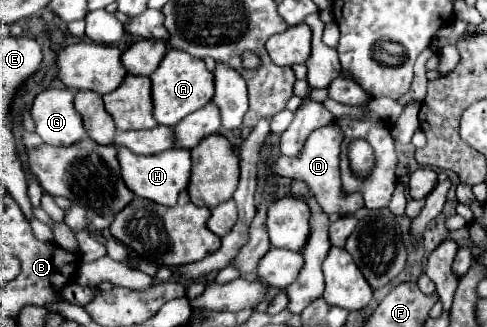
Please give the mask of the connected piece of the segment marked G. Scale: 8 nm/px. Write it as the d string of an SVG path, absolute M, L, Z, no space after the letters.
M71 89L41 91L29 113L35 123L35 133L49 145L71 145L85 137L81 115L73 107Z

